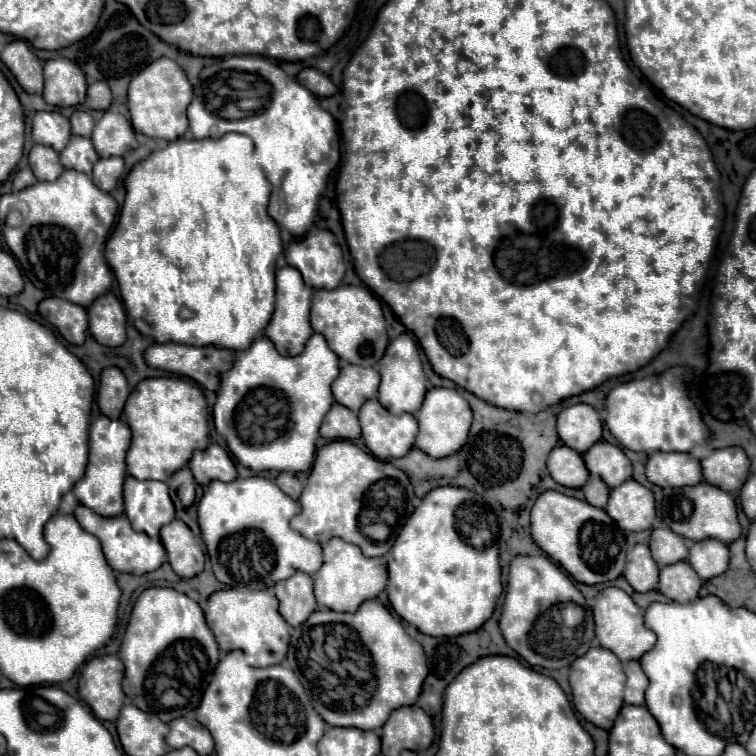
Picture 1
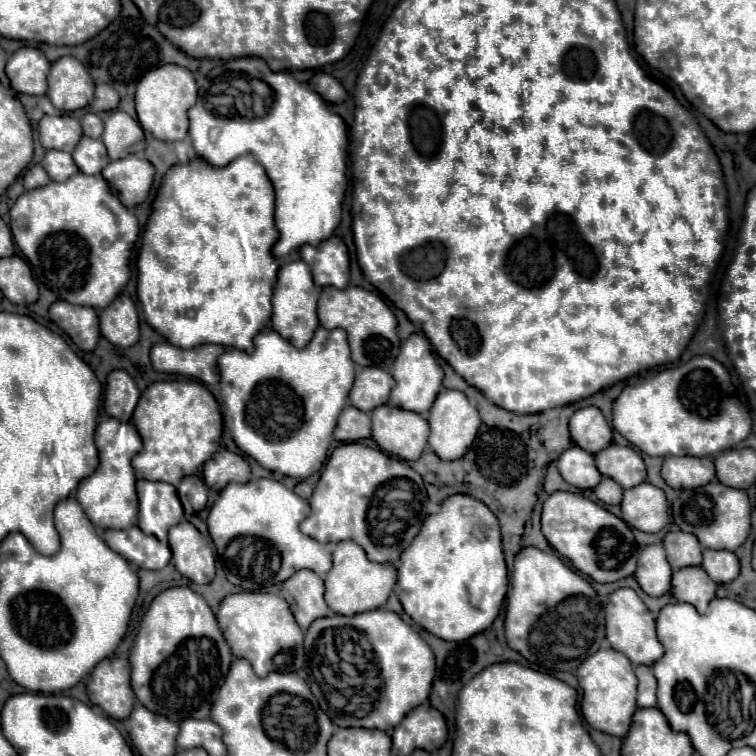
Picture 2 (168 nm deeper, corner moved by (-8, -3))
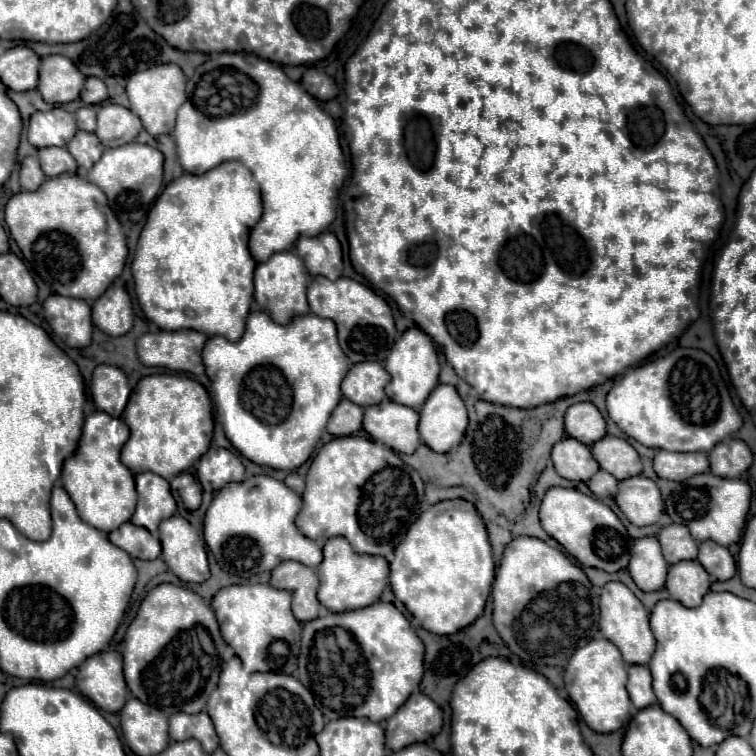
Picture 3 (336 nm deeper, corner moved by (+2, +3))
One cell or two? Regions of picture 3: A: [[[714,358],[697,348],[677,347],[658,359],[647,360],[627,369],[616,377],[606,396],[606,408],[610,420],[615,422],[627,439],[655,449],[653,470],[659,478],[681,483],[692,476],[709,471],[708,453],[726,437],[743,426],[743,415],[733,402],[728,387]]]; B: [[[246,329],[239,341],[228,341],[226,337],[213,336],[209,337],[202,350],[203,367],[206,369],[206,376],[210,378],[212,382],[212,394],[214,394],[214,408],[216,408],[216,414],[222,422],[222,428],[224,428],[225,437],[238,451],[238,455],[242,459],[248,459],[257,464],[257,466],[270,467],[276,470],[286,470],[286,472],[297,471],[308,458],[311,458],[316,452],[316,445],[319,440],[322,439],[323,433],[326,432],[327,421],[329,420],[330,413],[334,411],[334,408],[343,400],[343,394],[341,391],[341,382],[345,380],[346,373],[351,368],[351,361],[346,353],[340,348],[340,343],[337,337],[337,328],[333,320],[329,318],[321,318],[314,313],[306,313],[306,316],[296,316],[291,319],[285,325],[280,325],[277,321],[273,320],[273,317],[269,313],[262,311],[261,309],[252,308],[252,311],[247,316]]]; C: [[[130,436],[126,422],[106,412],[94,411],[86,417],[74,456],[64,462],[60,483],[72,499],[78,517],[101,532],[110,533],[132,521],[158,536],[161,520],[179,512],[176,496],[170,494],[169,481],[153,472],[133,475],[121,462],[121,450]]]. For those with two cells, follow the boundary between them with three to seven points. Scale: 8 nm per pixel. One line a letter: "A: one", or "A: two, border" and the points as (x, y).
A: two, border (656, 450), (659, 448), (680, 452), (705, 451), (707, 453)
B: one
C: two, border (135, 475), (134, 490), (136, 492), (136, 503), (134, 511), (130, 516), (131, 520)

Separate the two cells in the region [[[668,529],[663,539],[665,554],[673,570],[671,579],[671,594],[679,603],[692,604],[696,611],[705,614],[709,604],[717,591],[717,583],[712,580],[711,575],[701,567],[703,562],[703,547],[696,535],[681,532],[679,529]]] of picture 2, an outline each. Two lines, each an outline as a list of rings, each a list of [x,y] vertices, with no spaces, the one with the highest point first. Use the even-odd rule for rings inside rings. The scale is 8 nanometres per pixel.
[[[668,529],[663,539],[665,554],[673,571],[689,566],[701,566],[703,547],[696,535]]]
[[[689,566],[673,571],[671,594],[679,603],[692,604],[705,614],[717,591],[717,583],[701,566]]]

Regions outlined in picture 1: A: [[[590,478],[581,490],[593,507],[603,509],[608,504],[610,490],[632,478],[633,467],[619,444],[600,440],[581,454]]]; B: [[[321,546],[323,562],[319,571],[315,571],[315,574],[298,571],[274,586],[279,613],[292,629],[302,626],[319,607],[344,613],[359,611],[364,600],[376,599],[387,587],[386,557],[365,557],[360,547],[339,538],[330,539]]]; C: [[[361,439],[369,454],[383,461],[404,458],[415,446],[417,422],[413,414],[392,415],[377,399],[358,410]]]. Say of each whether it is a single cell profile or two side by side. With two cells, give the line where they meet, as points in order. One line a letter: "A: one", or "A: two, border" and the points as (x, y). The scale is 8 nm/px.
A: two, border (590, 476), (599, 476), (611, 489)
B: two, border (311, 574), (312, 591), (316, 602), (320, 606)
C: one

